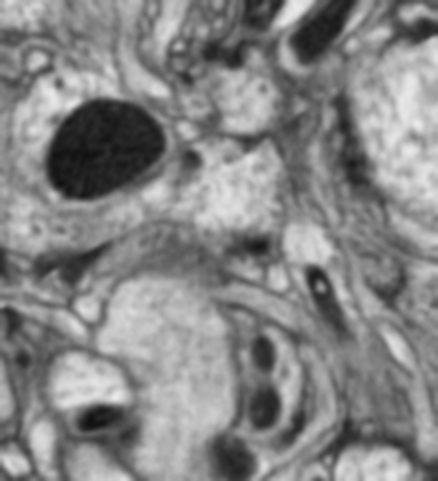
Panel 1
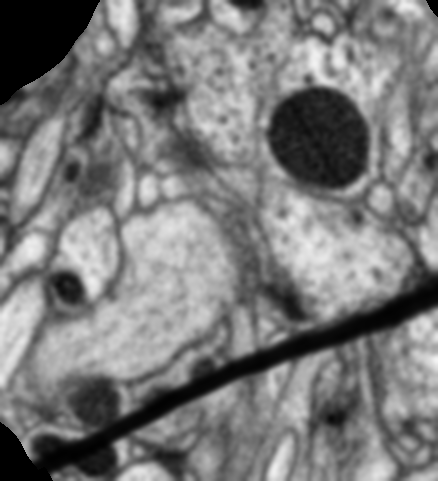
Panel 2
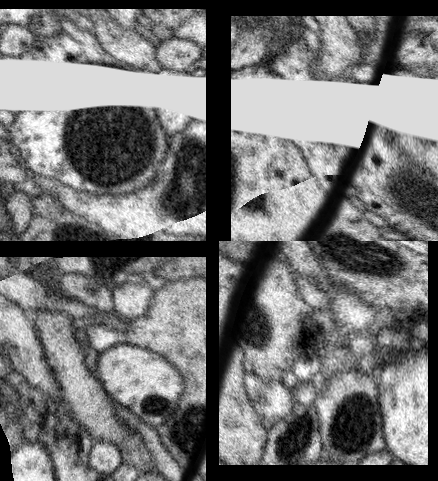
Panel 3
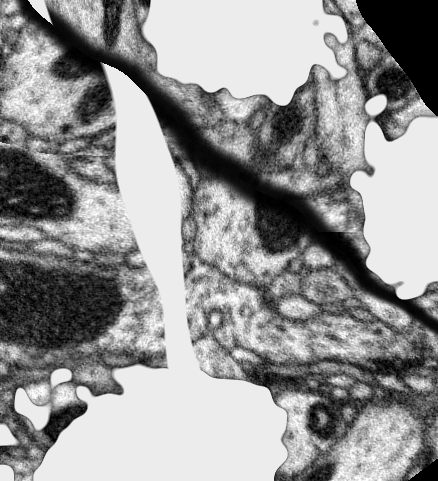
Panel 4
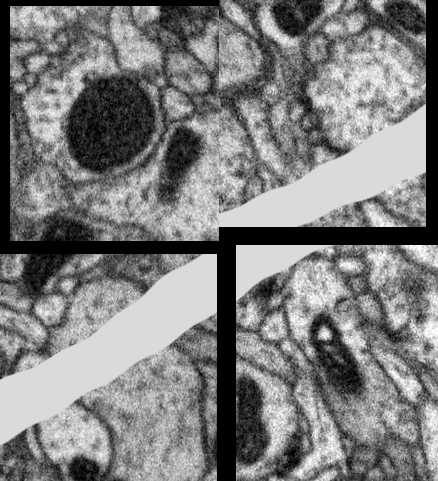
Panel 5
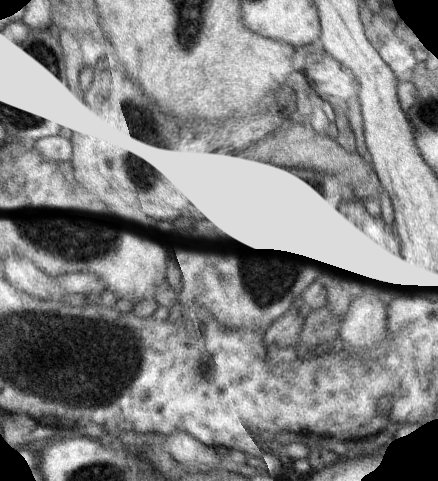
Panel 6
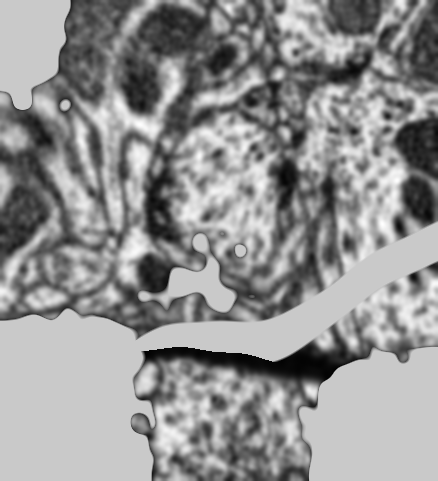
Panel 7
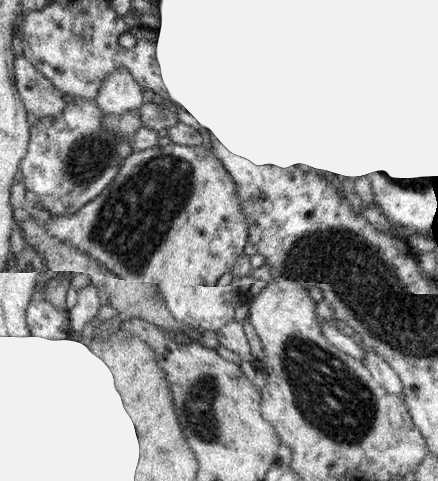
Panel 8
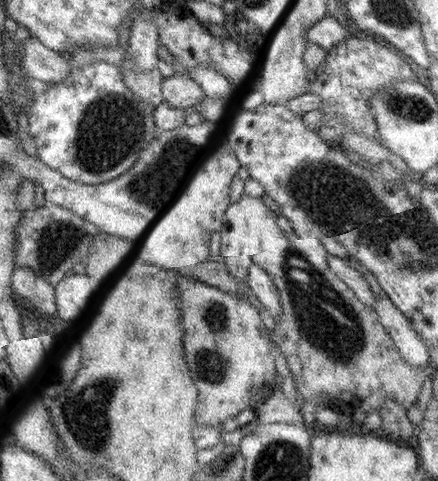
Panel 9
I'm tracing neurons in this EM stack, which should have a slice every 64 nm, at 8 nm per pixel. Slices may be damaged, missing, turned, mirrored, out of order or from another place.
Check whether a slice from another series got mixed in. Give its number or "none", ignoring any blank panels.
7

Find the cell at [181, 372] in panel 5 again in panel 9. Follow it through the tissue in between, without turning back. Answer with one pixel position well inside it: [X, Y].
[133, 418]

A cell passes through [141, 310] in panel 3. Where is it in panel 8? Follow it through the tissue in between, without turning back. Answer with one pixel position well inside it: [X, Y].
[89, 302]

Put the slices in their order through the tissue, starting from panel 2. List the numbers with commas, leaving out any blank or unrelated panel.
2, 1, 5, 3, 9, 4, 8, 6

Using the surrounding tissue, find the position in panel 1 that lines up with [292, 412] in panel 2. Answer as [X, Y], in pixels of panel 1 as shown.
[372, 311]

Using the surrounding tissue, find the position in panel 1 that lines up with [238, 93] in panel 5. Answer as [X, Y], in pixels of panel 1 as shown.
[250, 137]

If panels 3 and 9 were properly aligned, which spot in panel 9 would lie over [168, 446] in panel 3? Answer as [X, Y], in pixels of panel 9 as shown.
[62, 425]

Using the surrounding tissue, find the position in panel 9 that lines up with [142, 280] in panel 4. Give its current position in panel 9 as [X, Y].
[260, 169]

